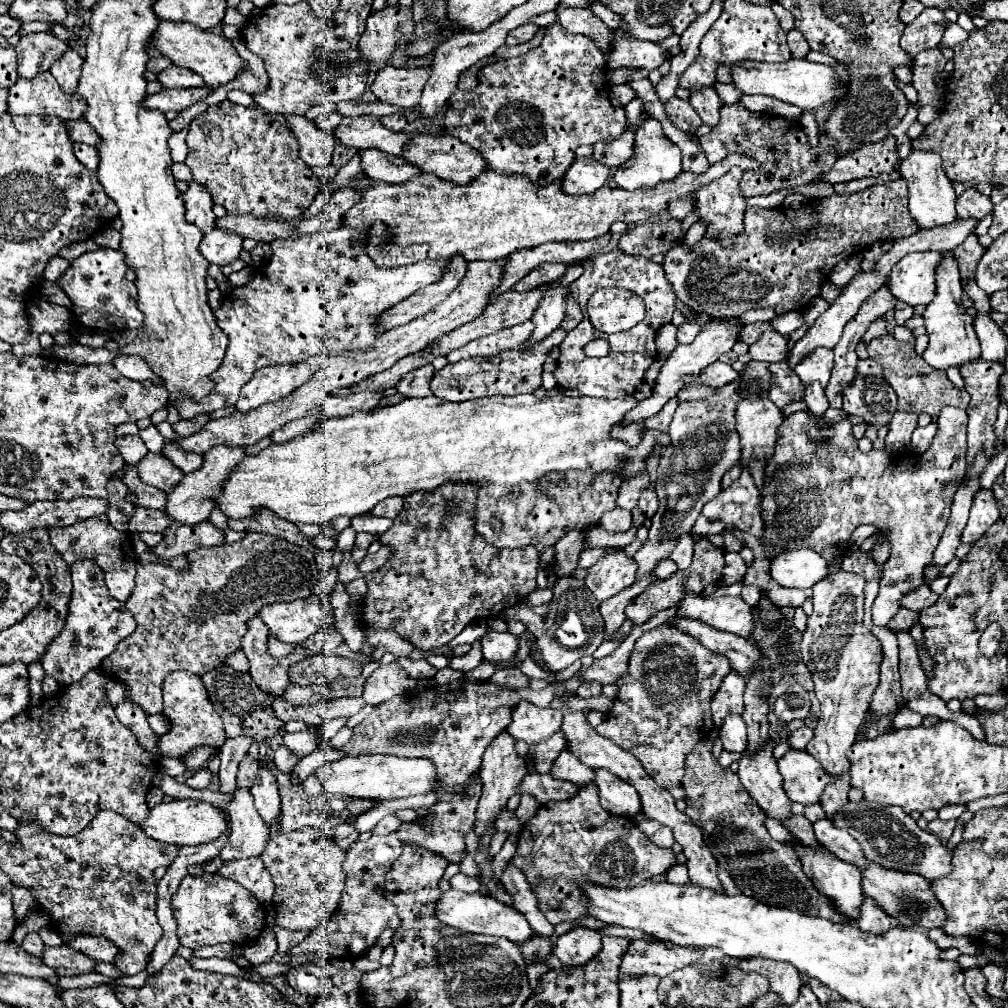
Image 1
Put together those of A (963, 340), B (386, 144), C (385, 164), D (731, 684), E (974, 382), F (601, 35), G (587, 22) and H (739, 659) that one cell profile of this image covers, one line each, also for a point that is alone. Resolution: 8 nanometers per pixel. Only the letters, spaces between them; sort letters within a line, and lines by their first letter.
A
B
C
D
E
F G
H

